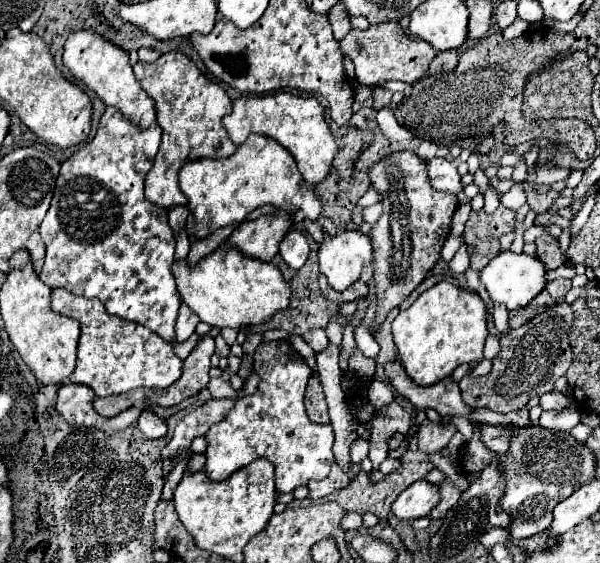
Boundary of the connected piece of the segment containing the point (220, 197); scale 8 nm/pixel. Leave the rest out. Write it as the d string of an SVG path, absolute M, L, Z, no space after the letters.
M250 134L236 152L222 160L188 160L178 172L180 190L188 198L188 222L186 232L190 238L206 238L214 230L240 224L246 216L262 204L272 204L290 212L294 222L316 220L322 210L322 202L316 192L304 182L302 174L296 168L292 154L280 146L276 140L260 134Z

